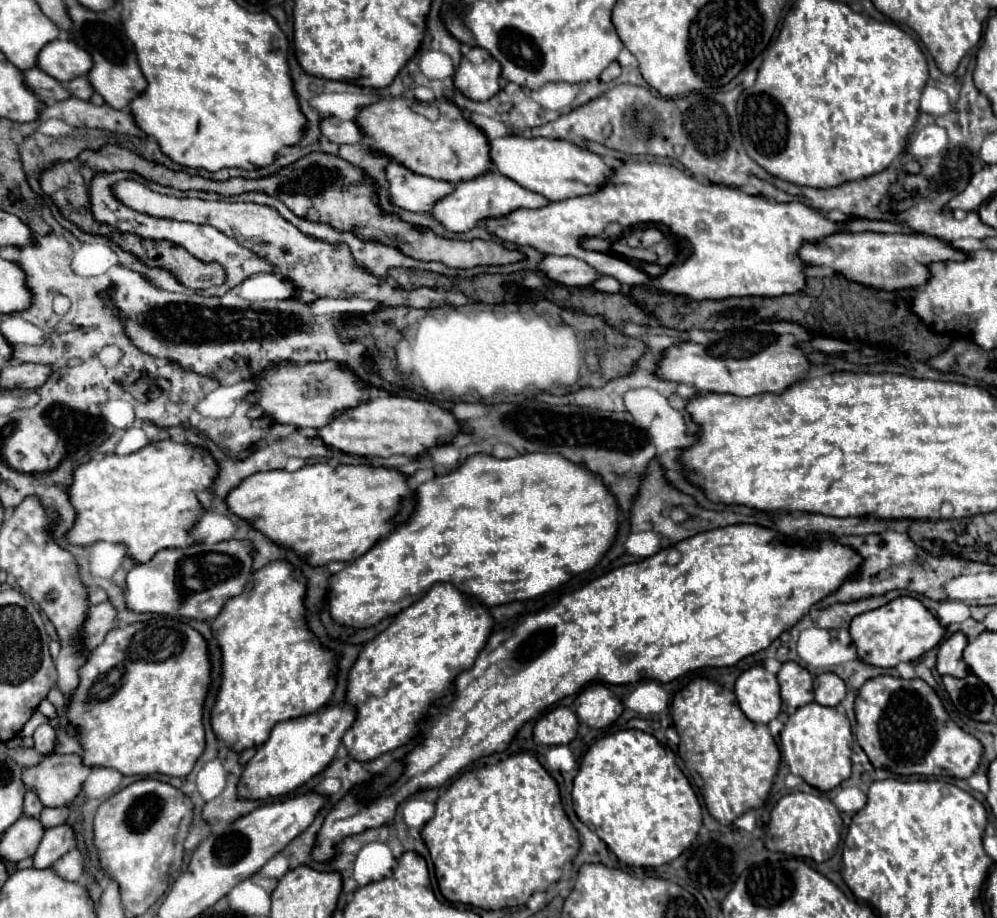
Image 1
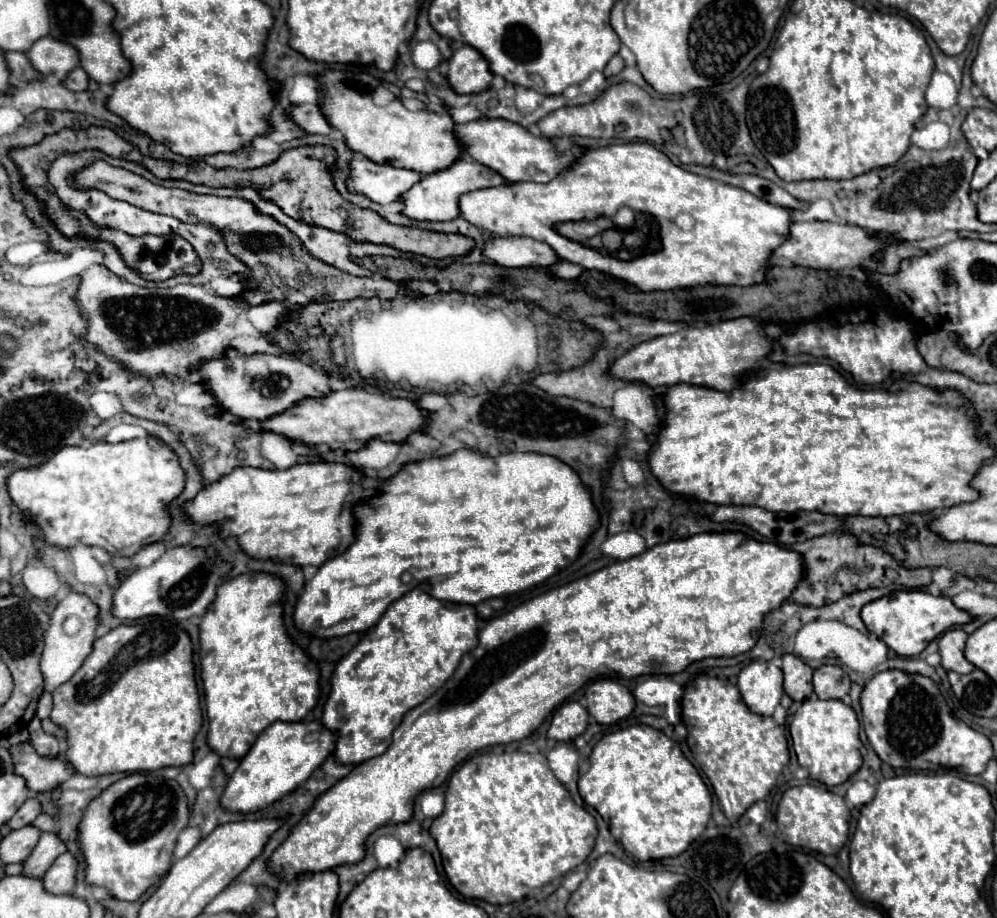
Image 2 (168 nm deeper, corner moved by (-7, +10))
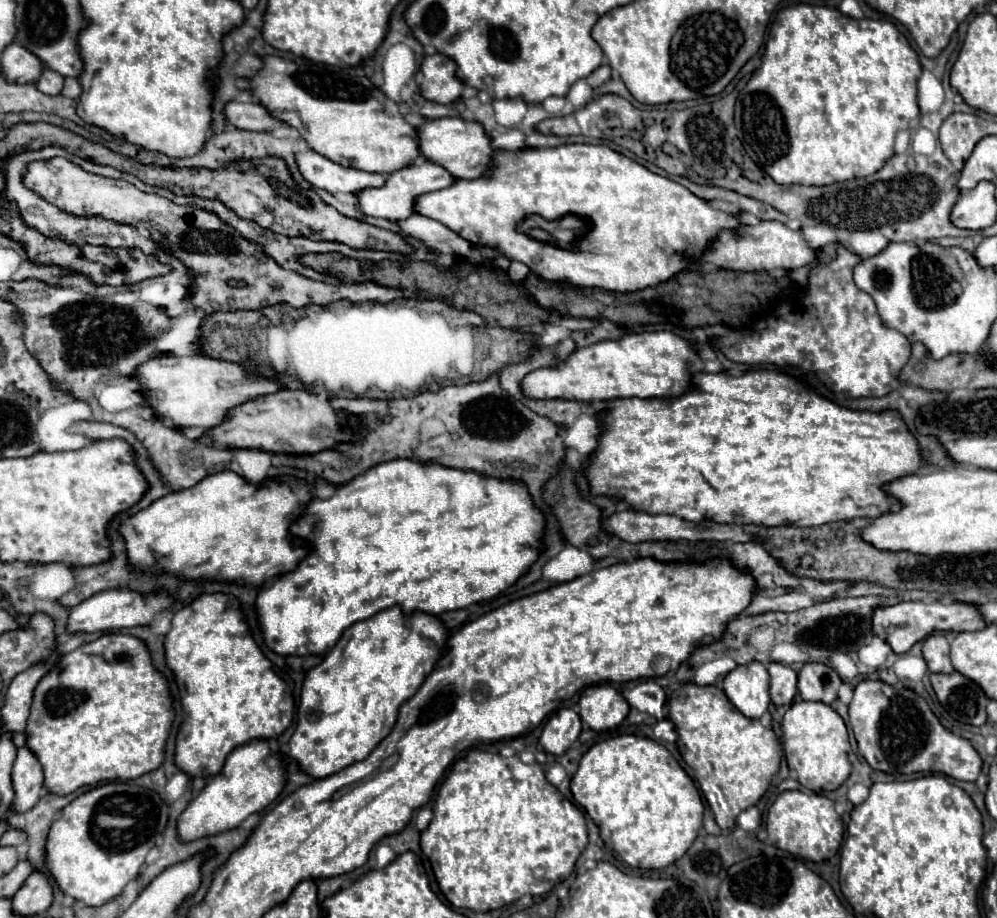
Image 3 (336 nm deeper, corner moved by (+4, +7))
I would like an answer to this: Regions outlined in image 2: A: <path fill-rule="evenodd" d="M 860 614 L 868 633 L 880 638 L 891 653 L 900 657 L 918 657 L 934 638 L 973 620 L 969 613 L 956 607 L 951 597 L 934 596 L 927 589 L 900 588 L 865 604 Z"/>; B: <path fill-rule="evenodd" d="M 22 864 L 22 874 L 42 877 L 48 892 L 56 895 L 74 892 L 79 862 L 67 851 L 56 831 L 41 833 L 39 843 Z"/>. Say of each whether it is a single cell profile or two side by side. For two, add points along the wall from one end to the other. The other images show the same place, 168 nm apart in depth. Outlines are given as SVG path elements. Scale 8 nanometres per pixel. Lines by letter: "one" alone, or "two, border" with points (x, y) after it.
A: one
B: two, border (66, 851), (61, 853), (41, 876)

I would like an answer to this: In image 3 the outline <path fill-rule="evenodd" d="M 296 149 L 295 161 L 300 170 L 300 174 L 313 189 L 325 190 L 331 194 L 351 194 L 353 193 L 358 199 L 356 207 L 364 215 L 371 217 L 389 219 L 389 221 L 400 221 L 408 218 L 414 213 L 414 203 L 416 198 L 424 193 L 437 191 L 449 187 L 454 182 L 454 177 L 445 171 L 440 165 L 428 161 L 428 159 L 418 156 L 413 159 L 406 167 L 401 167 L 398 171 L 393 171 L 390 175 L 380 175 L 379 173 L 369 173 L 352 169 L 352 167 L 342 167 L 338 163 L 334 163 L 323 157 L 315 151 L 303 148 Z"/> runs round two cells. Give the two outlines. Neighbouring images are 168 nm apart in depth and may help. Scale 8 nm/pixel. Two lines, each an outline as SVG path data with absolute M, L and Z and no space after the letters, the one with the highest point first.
M303 148L296 149L295 161L300 170L300 174L313 189L325 190L331 194L351 194L357 193L367 187L381 187L384 185L385 176L379 173L369 173L352 169L352 167L342 167L323 157L315 151Z
M418 156L406 167L401 167L400 170L386 175L384 185L381 187L367 187L353 194L358 199L356 207L361 213L395 222L406 219L415 212L414 203L420 195L449 187L454 182L454 179L440 165Z

